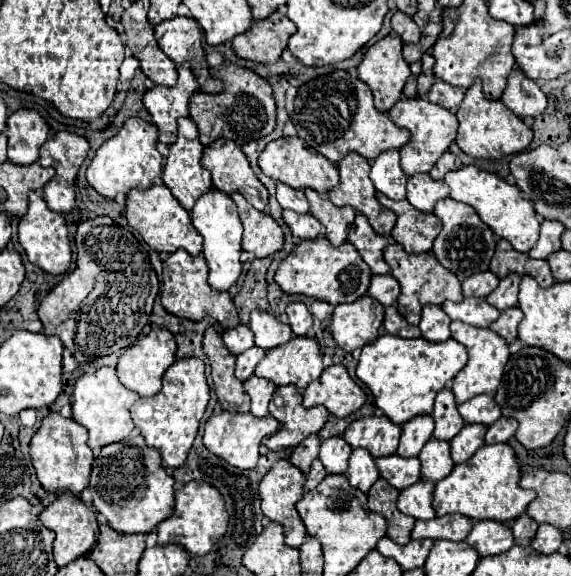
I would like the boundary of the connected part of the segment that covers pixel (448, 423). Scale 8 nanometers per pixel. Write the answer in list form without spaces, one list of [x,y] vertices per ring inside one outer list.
[[[444,388],[438,392],[436,400],[434,400],[434,412],[432,412],[432,418],[434,418],[434,432],[432,436],[436,440],[446,440],[450,442],[464,426],[464,420],[462,416],[458,414],[456,410],[456,402],[454,402],[454,394]]]

